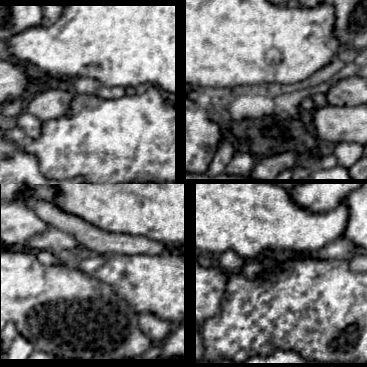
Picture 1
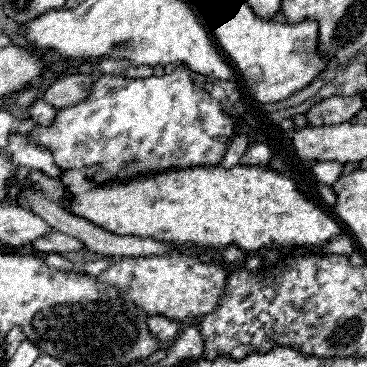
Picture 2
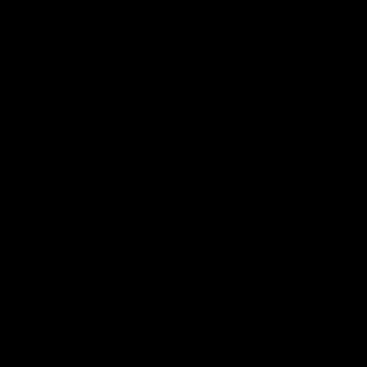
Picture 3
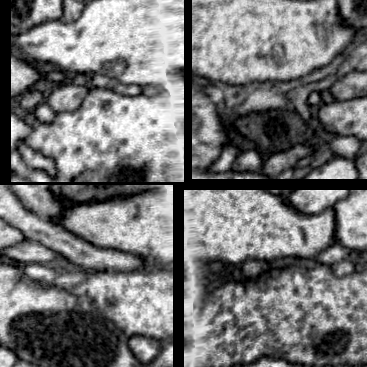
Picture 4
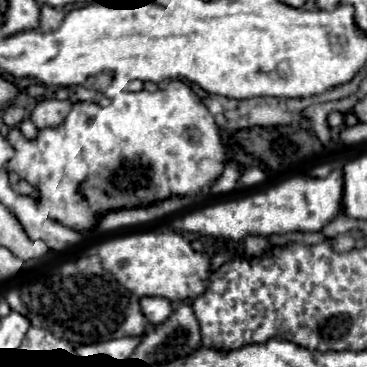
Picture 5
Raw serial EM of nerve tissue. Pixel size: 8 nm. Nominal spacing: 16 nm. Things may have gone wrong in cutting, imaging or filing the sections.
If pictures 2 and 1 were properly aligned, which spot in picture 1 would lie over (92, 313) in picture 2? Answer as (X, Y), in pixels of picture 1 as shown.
(84, 311)

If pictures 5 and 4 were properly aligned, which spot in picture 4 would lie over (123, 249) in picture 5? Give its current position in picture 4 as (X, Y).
(110, 288)

